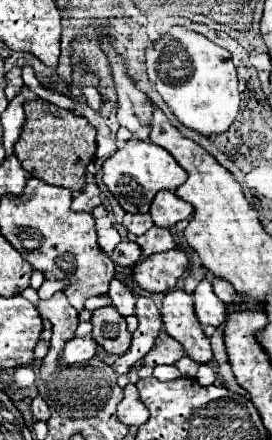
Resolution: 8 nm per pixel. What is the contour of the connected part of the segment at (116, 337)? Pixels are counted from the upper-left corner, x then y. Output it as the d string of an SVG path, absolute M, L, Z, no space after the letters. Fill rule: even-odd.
M104 306L92 312L92 336L110 354L124 354L130 348L132 334L126 328L126 318L114 306Z

